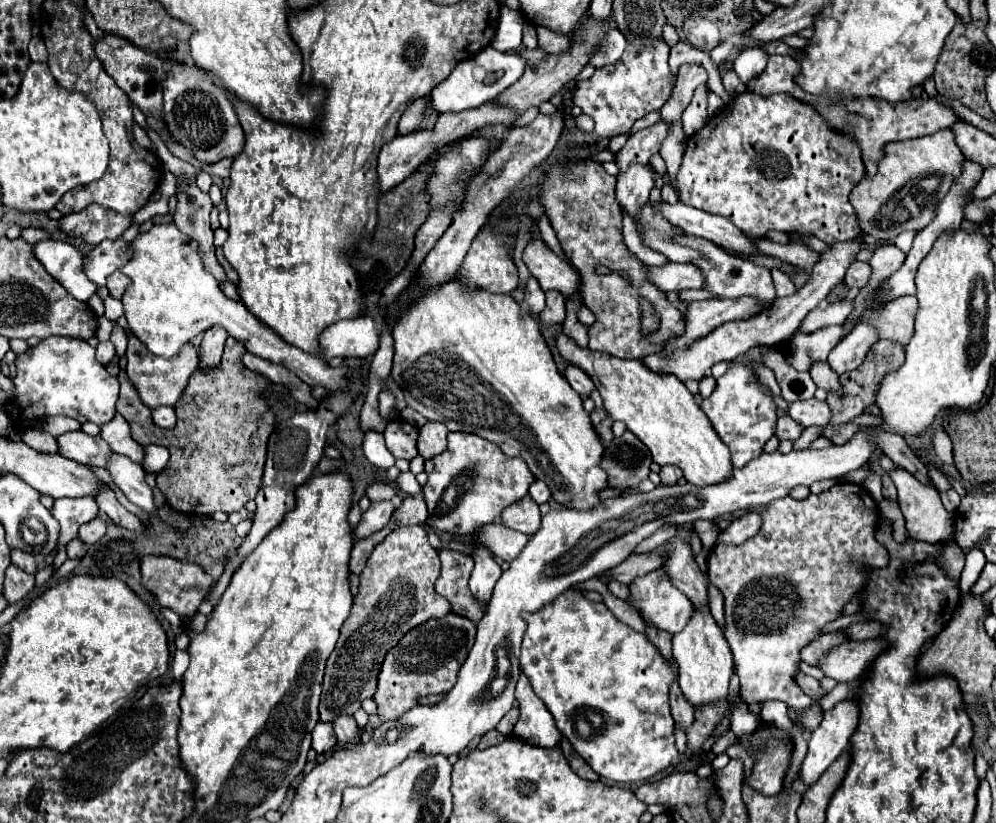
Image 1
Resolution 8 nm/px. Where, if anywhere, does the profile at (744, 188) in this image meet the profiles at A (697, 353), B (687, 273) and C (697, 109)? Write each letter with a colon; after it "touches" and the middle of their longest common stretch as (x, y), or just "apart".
A: touches (845, 241)
B: apart
C: touches (700, 129)

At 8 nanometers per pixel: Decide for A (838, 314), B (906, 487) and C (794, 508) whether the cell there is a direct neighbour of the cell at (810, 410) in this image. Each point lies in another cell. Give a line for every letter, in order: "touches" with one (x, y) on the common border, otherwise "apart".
A: apart
B: apart
C: apart

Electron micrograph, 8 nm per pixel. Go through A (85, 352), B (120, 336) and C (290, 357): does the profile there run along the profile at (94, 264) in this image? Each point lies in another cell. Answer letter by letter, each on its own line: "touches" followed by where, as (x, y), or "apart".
A: apart
B: apart
C: touches (127, 258)

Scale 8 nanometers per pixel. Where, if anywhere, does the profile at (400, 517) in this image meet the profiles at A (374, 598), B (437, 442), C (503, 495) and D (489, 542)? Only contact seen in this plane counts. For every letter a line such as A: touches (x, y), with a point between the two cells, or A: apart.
A: touches (409, 525)
B: apart
C: touches (426, 506)
D: apart

